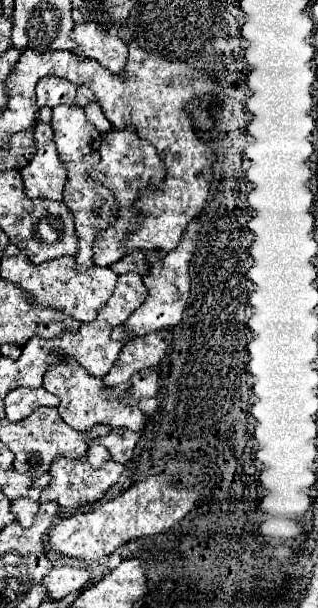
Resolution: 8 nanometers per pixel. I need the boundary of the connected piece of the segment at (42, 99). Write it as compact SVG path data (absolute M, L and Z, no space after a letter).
M59 77L41 79L37 83L37 115L49 103L77 105L75 95L77 95L77 87L73 83L69 83L67 79L59 79Z

